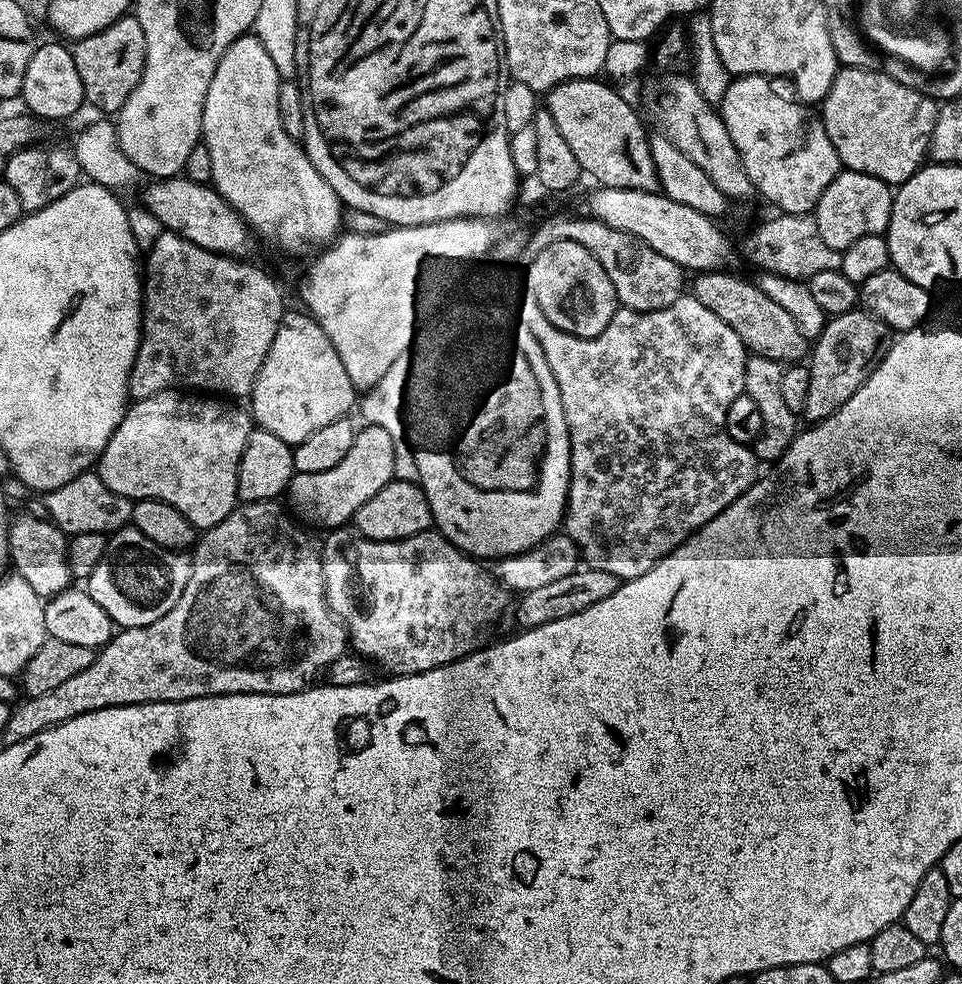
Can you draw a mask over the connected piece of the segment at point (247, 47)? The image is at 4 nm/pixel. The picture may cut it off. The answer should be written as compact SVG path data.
M256 35L238 37L226 54L222 54L218 70L214 70L214 78L210 78L210 90L206 90L202 114L202 140L210 150L212 184L244 219L249 229L259 239L261 236L270 247L288 256L307 257L308 244L312 250L320 250L341 235L342 205L338 194L330 190L330 182L326 182L326 178L314 170L297 137L286 134L282 126L282 118L278 114L280 81L278 70L274 70L274 58L266 54L266 46L258 42Z

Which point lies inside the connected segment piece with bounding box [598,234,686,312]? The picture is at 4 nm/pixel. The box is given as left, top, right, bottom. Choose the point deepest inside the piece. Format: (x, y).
(636, 287)

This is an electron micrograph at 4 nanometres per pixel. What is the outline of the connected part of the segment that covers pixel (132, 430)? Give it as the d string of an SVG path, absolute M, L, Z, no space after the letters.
M184 390L159 392L135 401L100 455L98 474L102 482L106 482L114 494L127 496L133 502L161 500L174 506L174 510L183 514L197 530L218 526L218 522L229 516L238 503L236 487L240 459L254 427L251 415L232 404L235 403L224 398L209 398Z

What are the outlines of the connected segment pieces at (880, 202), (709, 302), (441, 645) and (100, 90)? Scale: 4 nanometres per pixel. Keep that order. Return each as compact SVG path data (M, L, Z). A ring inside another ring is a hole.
M840 171L830 182L830 186L826 186L814 209L823 241L830 247L843 250L850 246L850 242L858 242L858 238L887 233L893 195L893 189L889 185L870 174Z
M732 270L702 272L691 281L690 295L702 302L711 313L722 318L751 355L770 358L785 366L803 361L810 352L809 337L802 334L798 322L794 322L783 306L778 306L770 294L766 294L759 283L743 280L735 276Z
M348 530L329 531L322 540L324 597L332 615L344 625L351 651L375 667L377 664L384 674L413 676L461 660L481 647L484 631L498 623L507 608L509 611L509 589L489 569L487 572L479 559L455 548L439 531L429 530L405 540L365 540L344 531Z
M126 14L110 26L75 41L71 45L71 50L74 67L78 69L78 74L82 78L85 101L100 111L97 113L119 113L144 73L146 34L142 34L142 22L138 22L135 14Z

